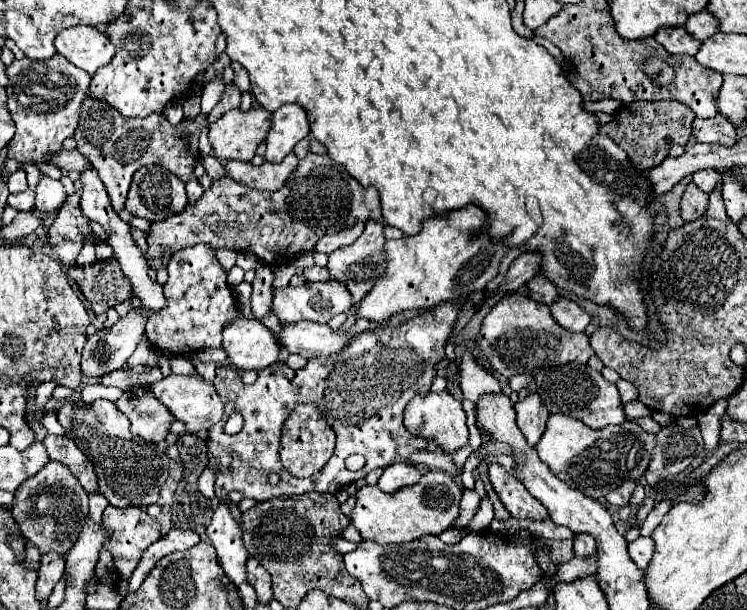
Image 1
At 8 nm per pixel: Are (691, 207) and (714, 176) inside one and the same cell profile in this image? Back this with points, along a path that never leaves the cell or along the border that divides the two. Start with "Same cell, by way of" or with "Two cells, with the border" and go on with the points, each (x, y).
Two cells, with the border (692, 182), (694, 182), (702, 191), (704, 191), (705, 194), (708, 194), (709, 196)

